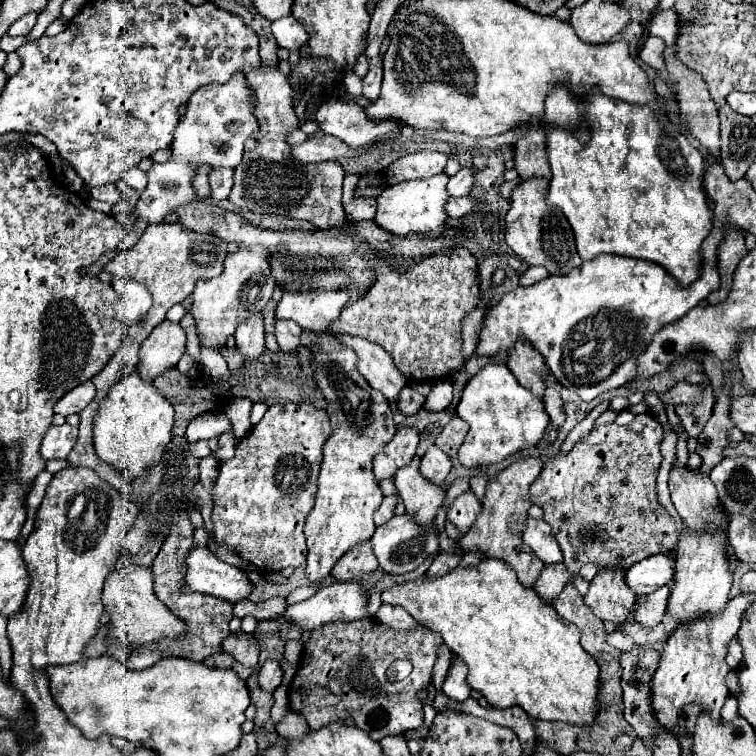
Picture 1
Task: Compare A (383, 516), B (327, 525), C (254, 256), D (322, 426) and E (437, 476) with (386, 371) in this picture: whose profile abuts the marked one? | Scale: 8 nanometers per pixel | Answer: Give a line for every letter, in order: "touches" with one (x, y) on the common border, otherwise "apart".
A: apart
B: touches (357, 369)
C: apart
D: apart
E: apart

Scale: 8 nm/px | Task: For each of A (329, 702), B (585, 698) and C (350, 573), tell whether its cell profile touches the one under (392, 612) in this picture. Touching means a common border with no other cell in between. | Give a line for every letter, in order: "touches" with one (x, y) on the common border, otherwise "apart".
A: touches (395, 628)
B: touches (406, 611)
C: apart

